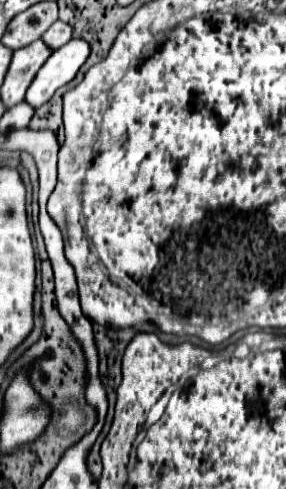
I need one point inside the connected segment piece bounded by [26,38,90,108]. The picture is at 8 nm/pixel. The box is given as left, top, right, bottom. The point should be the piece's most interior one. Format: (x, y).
(61, 67)

